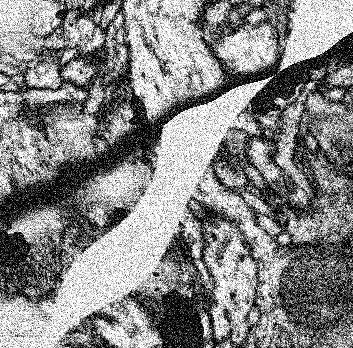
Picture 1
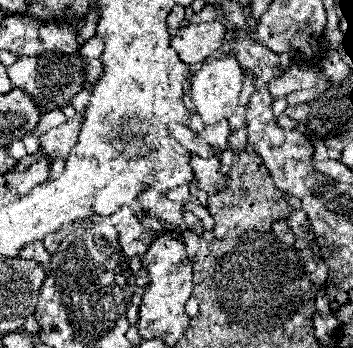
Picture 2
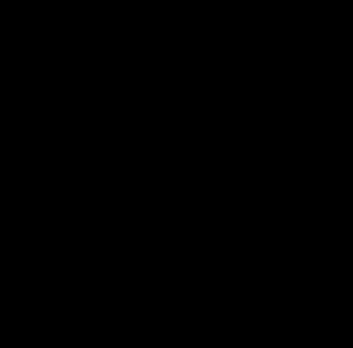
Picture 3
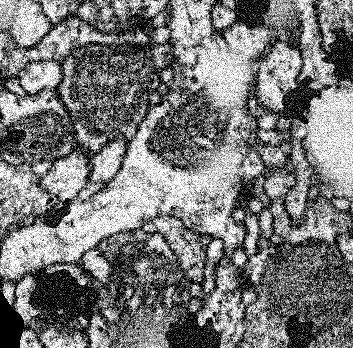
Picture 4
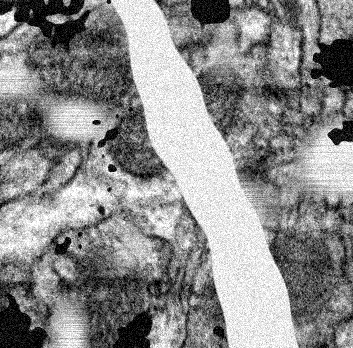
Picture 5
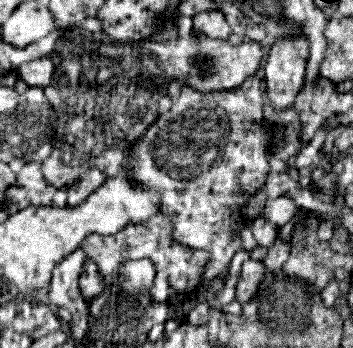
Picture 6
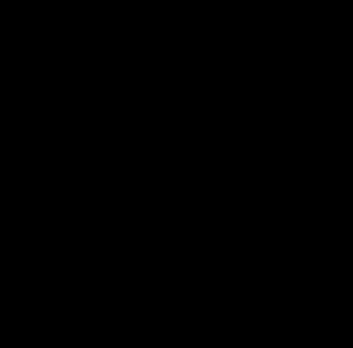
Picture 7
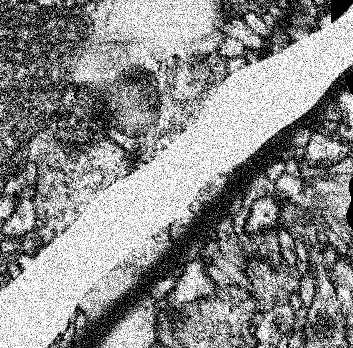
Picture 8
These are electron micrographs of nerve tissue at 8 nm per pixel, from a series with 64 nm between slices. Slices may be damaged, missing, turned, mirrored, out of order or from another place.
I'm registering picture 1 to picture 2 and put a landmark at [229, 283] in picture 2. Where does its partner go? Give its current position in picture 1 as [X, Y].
[292, 284]

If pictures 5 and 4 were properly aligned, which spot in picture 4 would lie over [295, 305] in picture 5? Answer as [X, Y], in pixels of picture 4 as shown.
[305, 316]

